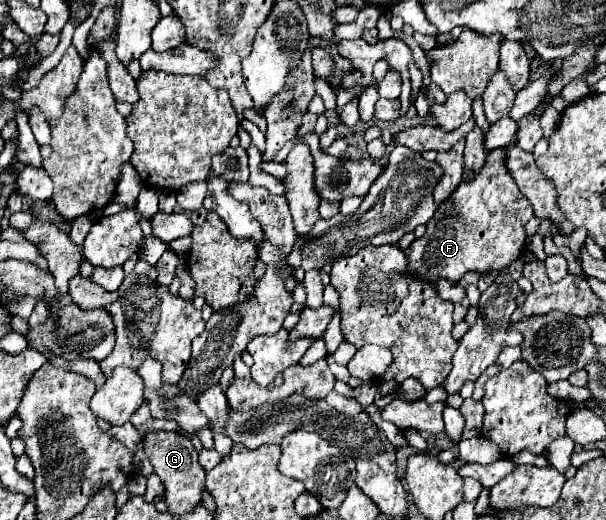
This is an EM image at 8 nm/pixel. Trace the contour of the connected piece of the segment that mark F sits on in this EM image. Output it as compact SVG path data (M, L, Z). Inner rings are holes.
M503 148L491 150L477 180L459 184L457 192L441 204L427 224L427 232L407 248L407 274L437 286L441 278L457 284L469 270L481 274L515 262L527 242L525 224L533 218L529 200L519 192L503 166Z

